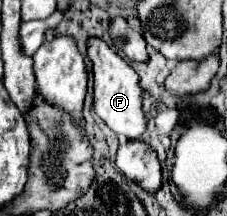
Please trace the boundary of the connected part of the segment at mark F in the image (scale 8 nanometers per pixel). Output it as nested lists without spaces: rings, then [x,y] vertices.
[[[91,37],[87,41],[87,55],[93,63],[95,75],[95,113],[113,129],[117,135],[125,139],[139,139],[147,129],[147,117],[143,113],[143,91],[139,87],[137,73],[127,65],[123,57],[119,57],[105,41]]]

